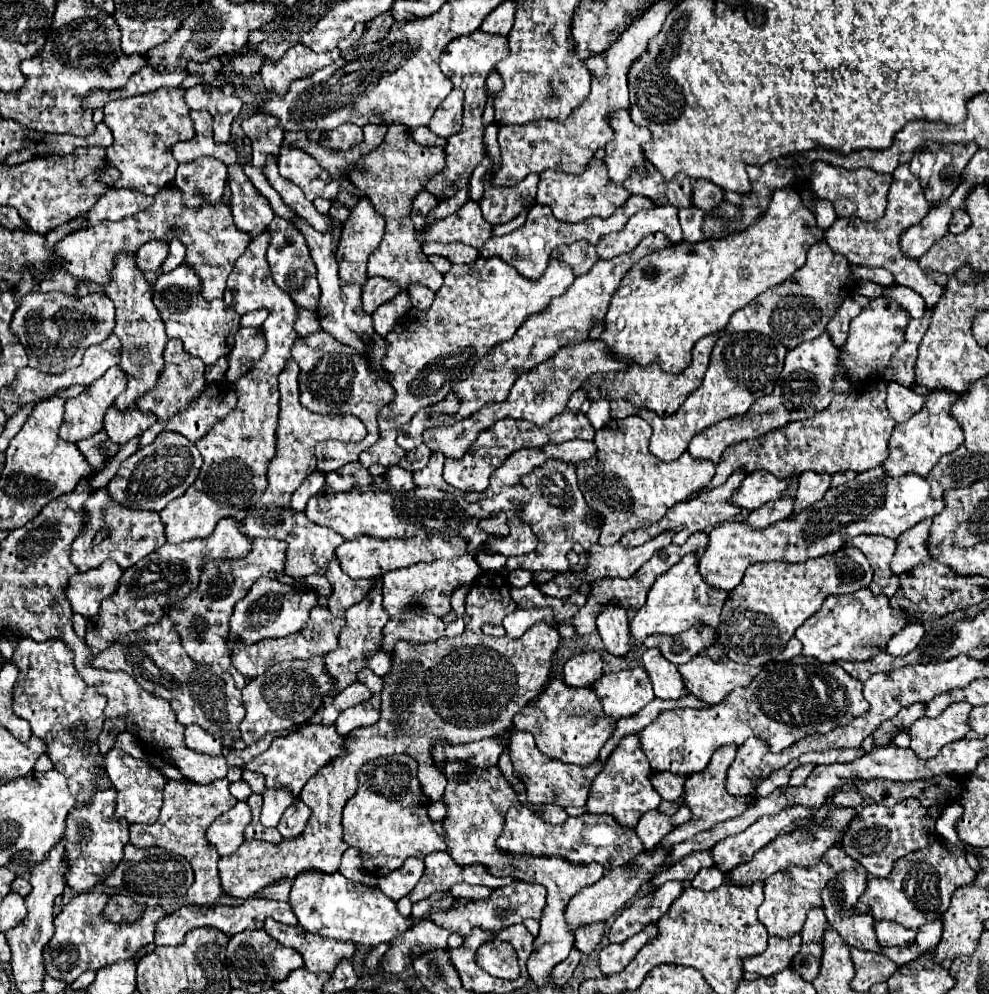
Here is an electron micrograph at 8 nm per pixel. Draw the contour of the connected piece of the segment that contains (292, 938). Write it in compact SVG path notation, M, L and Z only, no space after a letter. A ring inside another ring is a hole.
M266 918L264 930L276 938L282 946L290 946L298 950L306 962L310 972L328 972L332 974L336 964L342 958L354 958L354 944L352 942L328 942L328 938L320 938L316 934L304 934L300 926L286 926L276 922L274 918Z

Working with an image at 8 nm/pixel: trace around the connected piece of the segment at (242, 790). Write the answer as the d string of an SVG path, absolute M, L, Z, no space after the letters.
M238 780L238 782L230 784L230 792L232 792L232 796L234 796L236 800L246 800L246 798L252 794L250 786L248 786L244 780Z

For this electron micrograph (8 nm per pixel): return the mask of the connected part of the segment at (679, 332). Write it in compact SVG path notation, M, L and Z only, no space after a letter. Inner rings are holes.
M778 188L770 200L766 214L754 222L744 232L706 240L706 242L680 242L676 246L654 250L646 254L636 266L628 270L622 278L620 288L616 290L608 314L604 318L606 330L602 332L600 340L604 340L616 358L648 366L656 362L664 372L680 374L690 364L690 352L694 344L708 334L720 332L726 328L730 316L750 304L756 296L766 292L768 288L784 282L806 262L806 252L812 244L824 240L824 230L816 226L814 214L802 204L802 198L792 188Z

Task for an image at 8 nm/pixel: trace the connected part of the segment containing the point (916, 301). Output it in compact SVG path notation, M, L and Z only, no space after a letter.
M892 286L892 288L886 288L884 292L882 292L882 296L888 296L888 298L892 298L892 300L896 300L896 304L900 306L900 308L904 308L908 314L910 314L910 318L922 318L922 314L924 314L924 310L926 310L926 302L924 302L924 298L920 296L920 294L916 294L914 290L908 290L906 286Z

